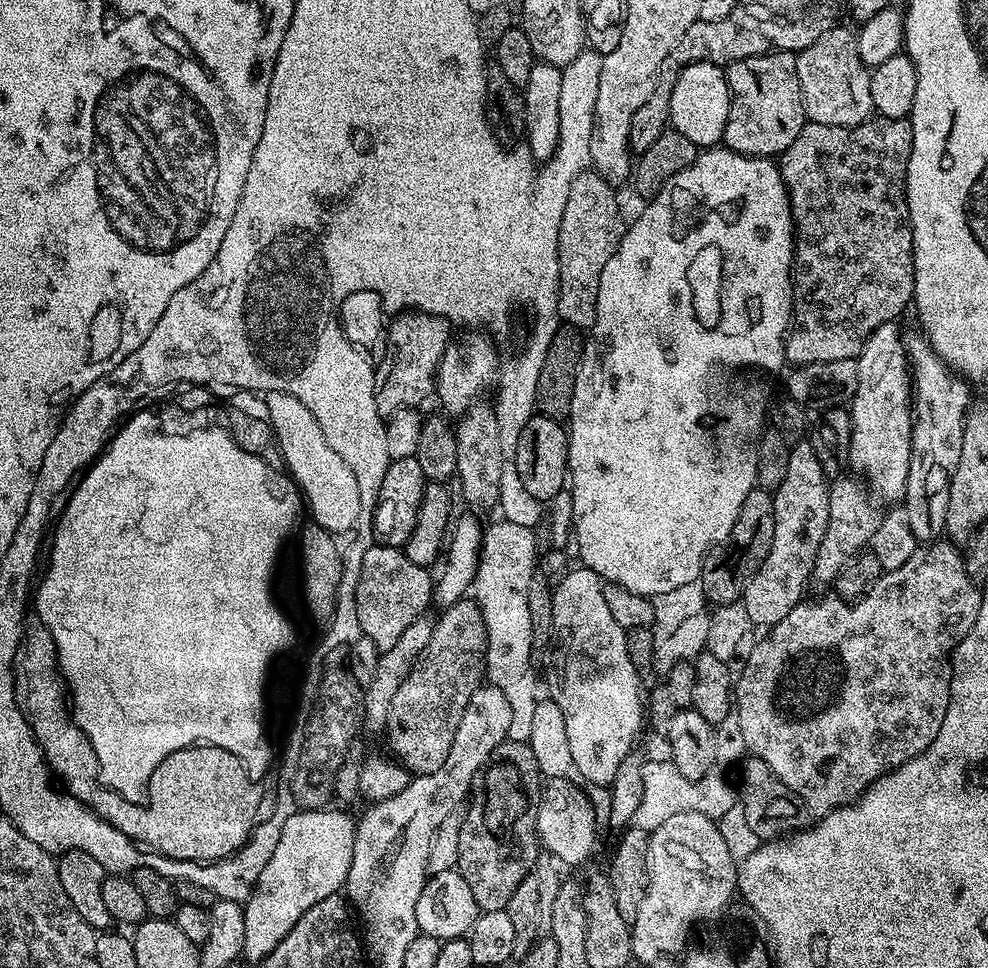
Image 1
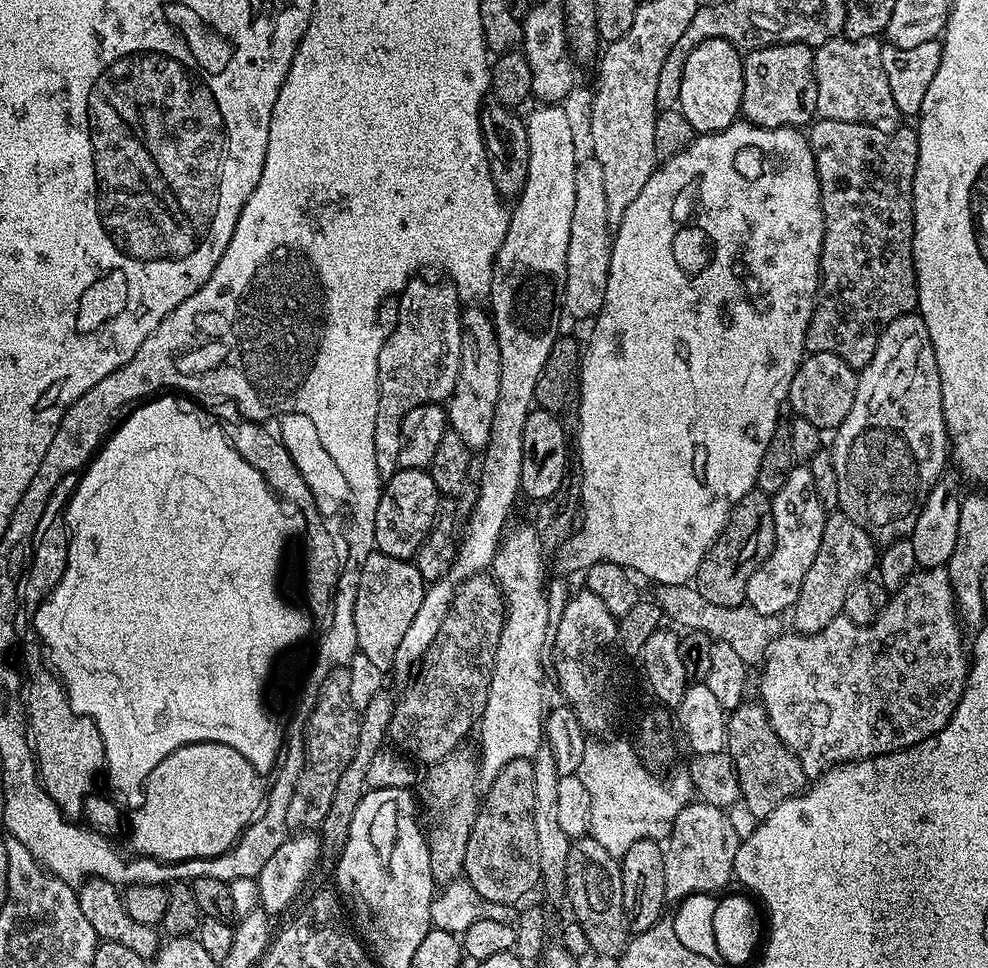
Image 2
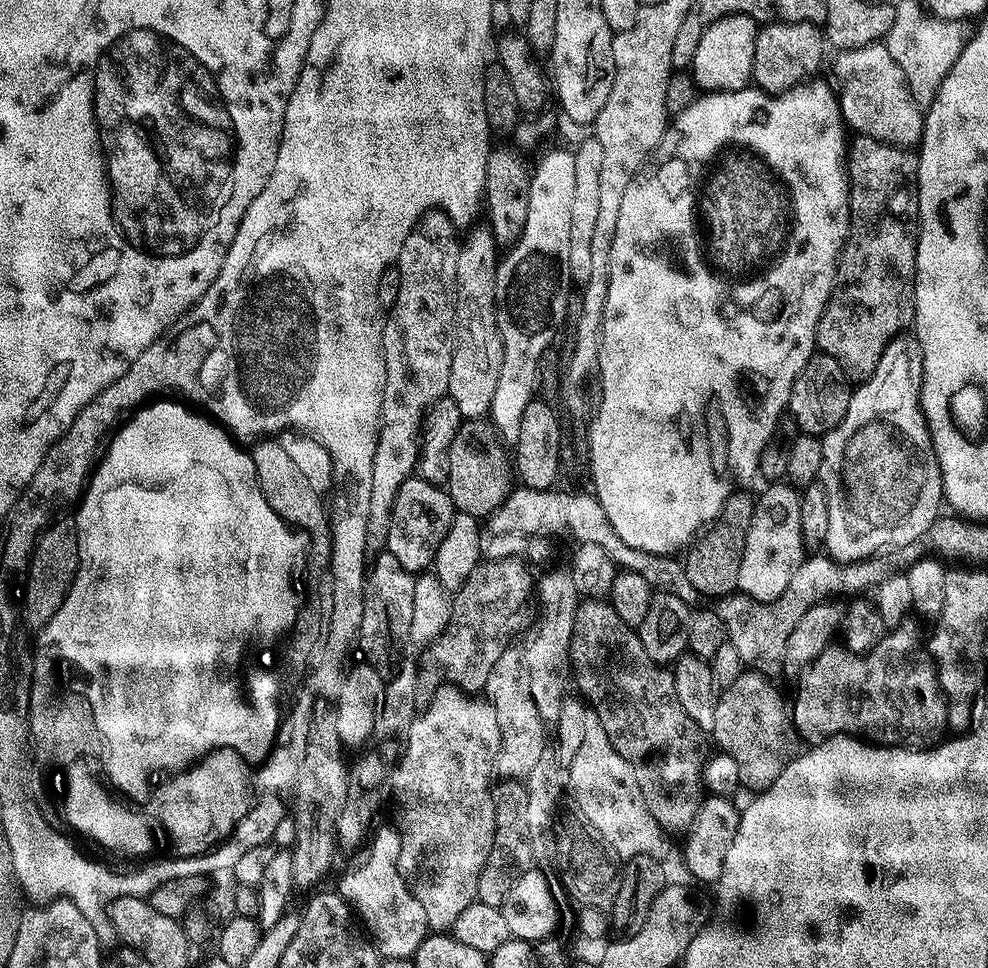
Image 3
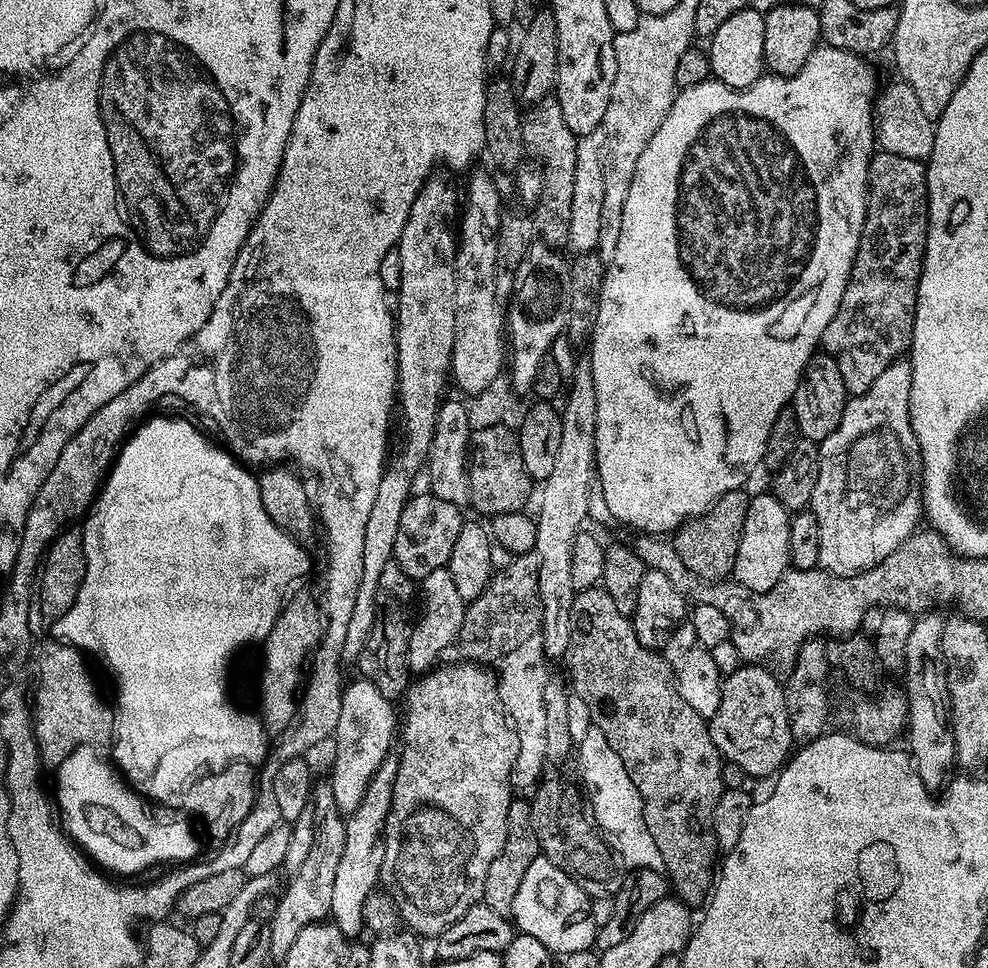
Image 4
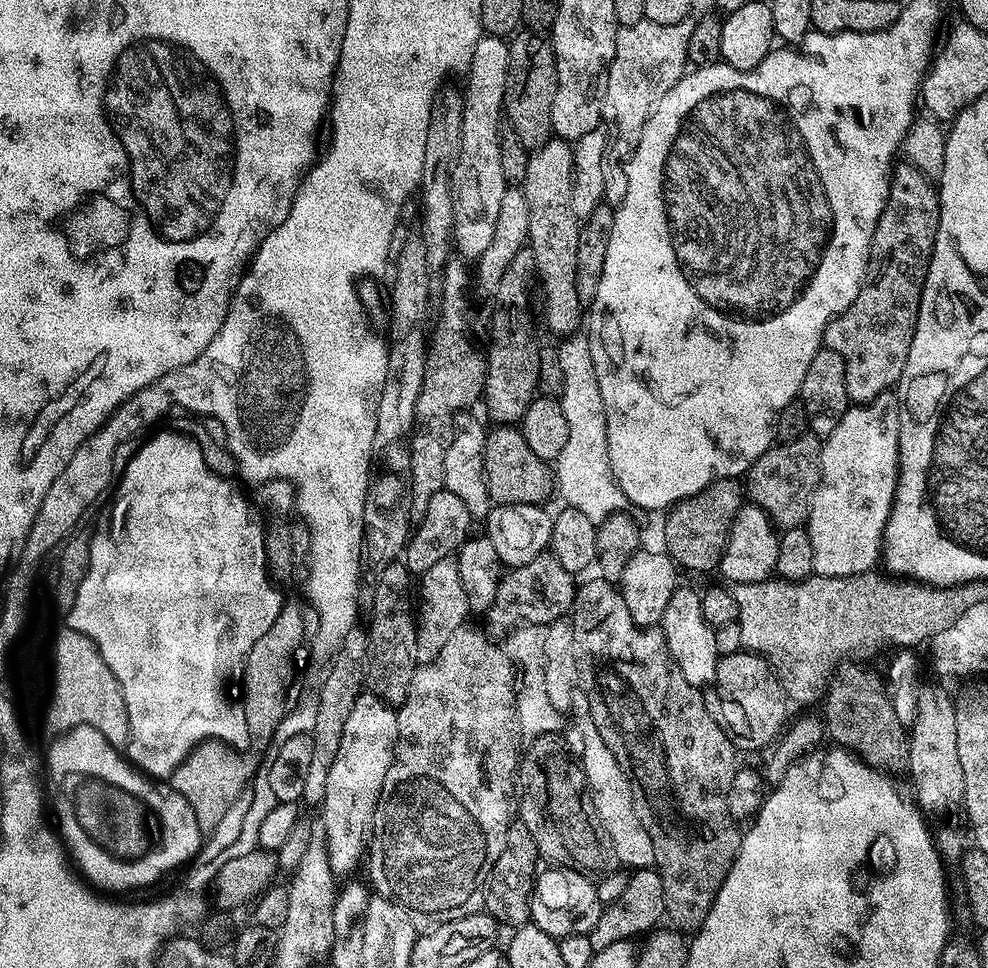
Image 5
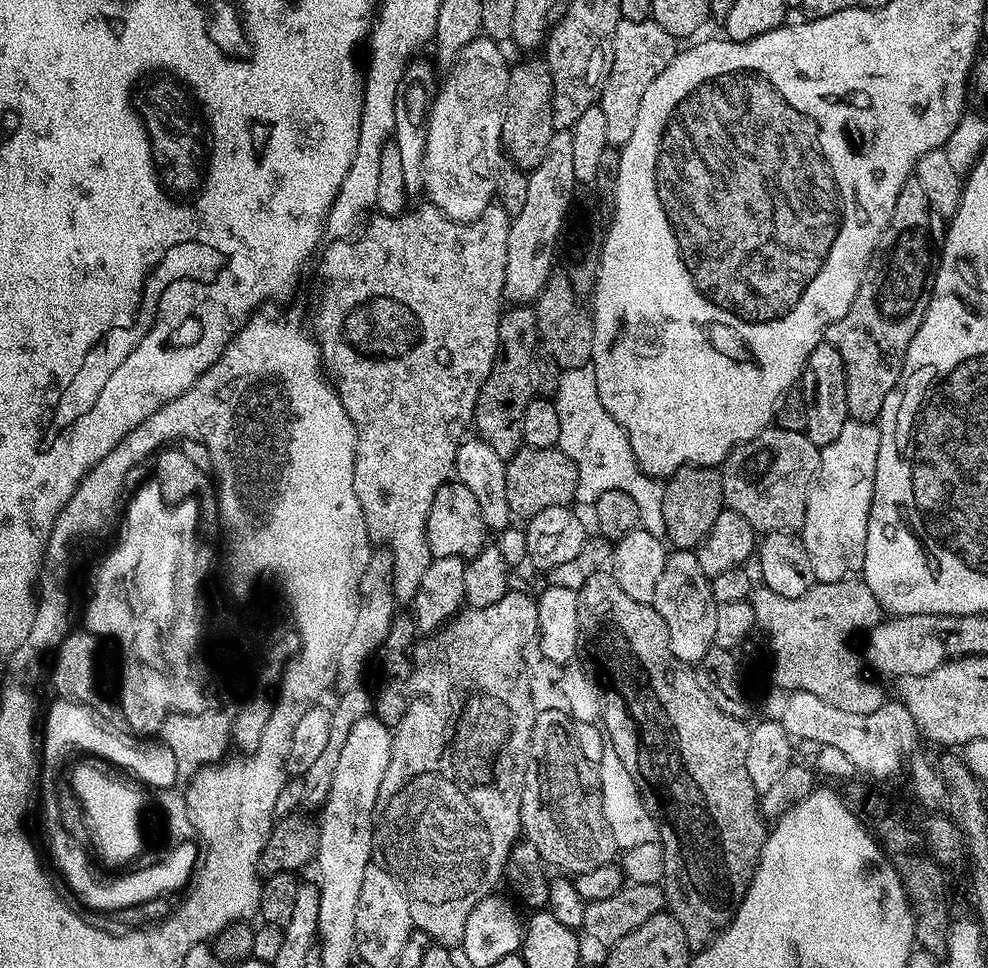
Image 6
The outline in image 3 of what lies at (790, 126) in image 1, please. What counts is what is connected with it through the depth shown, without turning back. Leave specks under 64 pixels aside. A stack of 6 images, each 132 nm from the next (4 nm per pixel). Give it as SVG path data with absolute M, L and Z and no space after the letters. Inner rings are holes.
M768 22L756 33L752 84L770 97L780 97L811 81L824 60L826 40L815 24L778 24Z

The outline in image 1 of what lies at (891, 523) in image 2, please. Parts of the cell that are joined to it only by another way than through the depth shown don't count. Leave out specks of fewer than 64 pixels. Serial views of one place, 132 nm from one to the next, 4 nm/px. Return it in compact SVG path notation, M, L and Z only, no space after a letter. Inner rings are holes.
M895 323L878 326L858 357L858 390L850 402L852 436L850 432L846 440L851 471L863 477L873 497L894 500L890 502L903 501L908 485L914 415L906 344L896 327Z

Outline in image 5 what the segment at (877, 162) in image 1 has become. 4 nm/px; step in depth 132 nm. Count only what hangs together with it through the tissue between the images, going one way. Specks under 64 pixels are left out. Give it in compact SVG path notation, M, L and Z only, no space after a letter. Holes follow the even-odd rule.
M909 162L900 163L893 167L888 201L872 235L864 285L858 290L851 306L824 327L823 347L842 354L842 362L846 366L846 394L853 405L868 404L900 383L900 375L910 354L910 342L914 342L920 299L940 221L940 198L933 181L931 184L929 177Z

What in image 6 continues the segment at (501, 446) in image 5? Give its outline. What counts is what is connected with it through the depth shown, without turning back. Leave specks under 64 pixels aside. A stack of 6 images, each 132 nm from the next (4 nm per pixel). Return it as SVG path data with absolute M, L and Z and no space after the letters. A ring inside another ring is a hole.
M521 447L520 451L504 466L506 502L513 517L531 518L546 506L568 506L576 500L578 470L565 452L555 448Z

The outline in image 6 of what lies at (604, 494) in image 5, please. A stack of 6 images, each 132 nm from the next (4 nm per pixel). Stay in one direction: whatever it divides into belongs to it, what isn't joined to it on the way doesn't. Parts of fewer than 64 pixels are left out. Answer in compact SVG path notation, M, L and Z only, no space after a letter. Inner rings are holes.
M590 366L566 368L559 373L554 403L558 410L559 449L565 452L578 470L576 500L588 496L588 484L593 490L613 488L624 491L637 503L643 531L654 538L666 533L662 518L664 484L659 479L645 475L636 465L632 447L623 426L602 406L598 398L598 382Z

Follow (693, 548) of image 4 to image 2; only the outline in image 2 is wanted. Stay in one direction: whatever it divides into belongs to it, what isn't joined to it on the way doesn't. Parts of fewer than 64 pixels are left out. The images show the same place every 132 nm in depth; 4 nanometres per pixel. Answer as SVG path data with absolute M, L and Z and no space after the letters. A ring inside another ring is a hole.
M759 490L747 492L728 513L726 526L702 558L694 577L696 592L707 604L730 606L733 610L741 607L746 601L750 574L770 555L775 541L772 497Z

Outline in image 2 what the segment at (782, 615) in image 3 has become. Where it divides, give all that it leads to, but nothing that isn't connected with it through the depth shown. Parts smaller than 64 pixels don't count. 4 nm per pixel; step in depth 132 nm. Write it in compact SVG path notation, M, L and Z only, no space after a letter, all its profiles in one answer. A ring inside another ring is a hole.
M698 593L695 596L688 596L688 600L684 600L684 604L680 604L680 608L676 608L676 612L672 612L668 620L673 625L681 624L688 632L705 632L707 636L712 637L713 641L726 642L738 654L738 657L742 658L744 664L751 666L759 665L763 661L768 654L768 647L782 632L780 616L758 614L758 610L744 606L735 611L730 606L714 606L707 604L702 594Z

